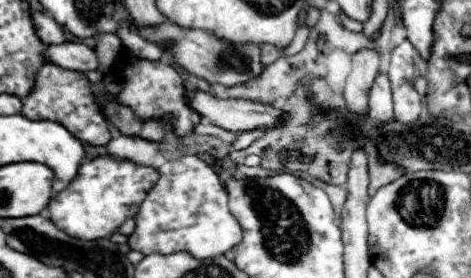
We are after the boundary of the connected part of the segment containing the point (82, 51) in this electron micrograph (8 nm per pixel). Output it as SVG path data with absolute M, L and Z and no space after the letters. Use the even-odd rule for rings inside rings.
M82 43L48 45L44 51L44 59L62 69L72 69L72 71L80 71L80 73L88 73L98 67L96 53Z

